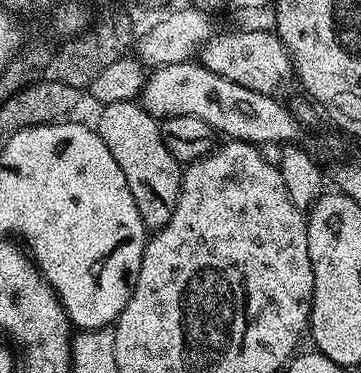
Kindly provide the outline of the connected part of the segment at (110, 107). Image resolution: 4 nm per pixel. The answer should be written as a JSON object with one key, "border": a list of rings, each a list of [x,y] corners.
{"border":[[[140,102],[107,103],[100,111],[101,124],[96,124],[95,130],[103,145],[111,149],[111,157],[115,157],[119,169],[123,169],[123,177],[127,177],[127,189],[131,189],[131,197],[135,197],[139,217],[143,217],[150,232],[156,233],[167,225],[167,221],[171,221],[175,213],[181,192],[182,164],[178,163],[171,149],[167,149],[161,123]]]}

